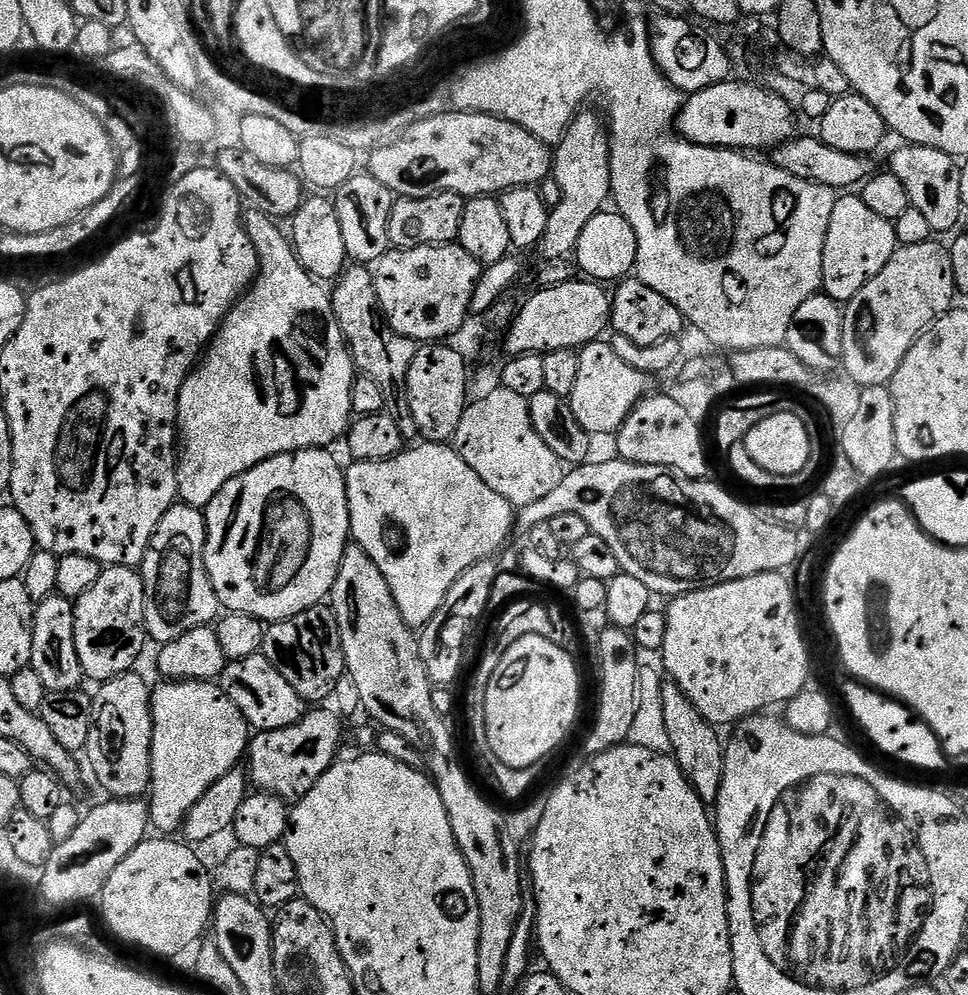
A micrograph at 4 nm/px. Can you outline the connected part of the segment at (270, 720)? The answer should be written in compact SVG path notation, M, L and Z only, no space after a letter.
M263 654L228 661L218 683L221 690L230 698L230 702L238 706L249 729L256 732L282 730L298 722L306 711L306 702L298 694L298 690L294 690L294 686L290 686L290 682L286 682L286 678L278 674L278 670Z

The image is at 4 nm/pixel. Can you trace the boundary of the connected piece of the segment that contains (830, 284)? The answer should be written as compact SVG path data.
M844 194L834 206L834 214L830 214L830 230L826 230L826 242L822 254L823 295L829 296L837 304L844 306L848 301L878 274L882 274L882 266L890 262L897 250L896 225L893 221L874 214L866 202L858 194Z

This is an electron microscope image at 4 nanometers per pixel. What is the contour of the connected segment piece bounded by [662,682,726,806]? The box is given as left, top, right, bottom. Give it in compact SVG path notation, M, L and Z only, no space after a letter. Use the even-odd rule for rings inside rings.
M665 682L662 686L662 711L666 730L670 733L672 759L684 771L684 777L690 782L690 786L694 786L700 801L705 806L715 805L722 786L724 749L726 747L725 741L723 739L720 741L720 736L716 733L719 732L717 725L702 718L702 714L698 714L698 710L694 706L694 702L690 702L690 698L686 698L686 694L682 694L678 685L671 682Z

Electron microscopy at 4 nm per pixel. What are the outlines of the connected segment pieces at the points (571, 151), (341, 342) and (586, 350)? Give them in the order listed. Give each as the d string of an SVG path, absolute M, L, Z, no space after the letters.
M588 111L577 112L554 148L552 176L558 182L561 201L549 211L546 234L542 234L538 245L538 252L548 260L560 260L575 253L582 230L595 215L605 211L612 195L609 125L601 113L600 117L598 113Z
M249 207L243 213L244 229L250 242L256 251L258 261L258 275L252 282L252 287L237 300L234 307L229 310L227 316L220 322L220 329L211 344L206 349L206 355L195 365L194 370L186 378L182 386L182 394L178 398L178 436L182 441L182 447L178 452L176 465L176 481L178 482L178 496L183 503L191 508L207 509L208 504L238 474L258 466L262 461L277 456L283 452L297 452L303 448L328 448L335 440L343 441L354 419L351 406L352 384L356 381L358 369L352 363L352 353L348 351L348 343L344 340L342 330L336 321L336 315L332 309L332 297L329 289L321 281L303 268L296 256L291 239L279 228L277 221L266 215L262 210Z
M598 339L593 344L585 344L579 349L578 379L570 397L574 410L574 418L578 418L578 426L586 430L589 436L611 437L620 431L621 426L630 418L630 414L640 405L640 401L653 391L653 377L642 374L642 370L634 370L618 354L614 354L611 343Z

